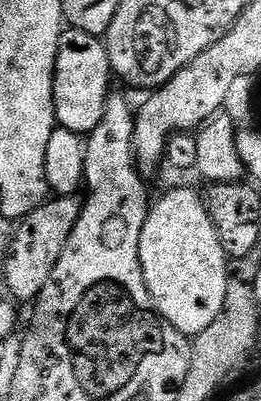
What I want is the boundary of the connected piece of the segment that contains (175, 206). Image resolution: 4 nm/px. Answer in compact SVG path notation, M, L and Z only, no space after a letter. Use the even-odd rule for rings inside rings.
M176 187L149 206L140 238L140 260L152 306L166 322L189 337L201 335L214 325L214 317L222 313L222 305L226 301L230 260L222 249L222 241L218 241L218 229L214 229L214 221L202 195L188 187Z

